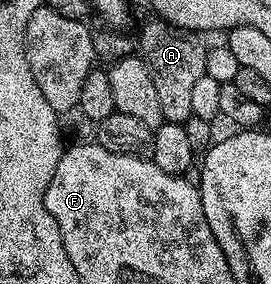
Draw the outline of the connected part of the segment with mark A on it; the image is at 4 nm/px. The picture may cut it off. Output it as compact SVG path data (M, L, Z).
M150 19L141 27L139 56L144 60L155 82L159 95L163 120L184 124L192 116L192 92L200 77L206 74L205 59L208 50L197 32L186 31L182 27L172 26L165 20Z

